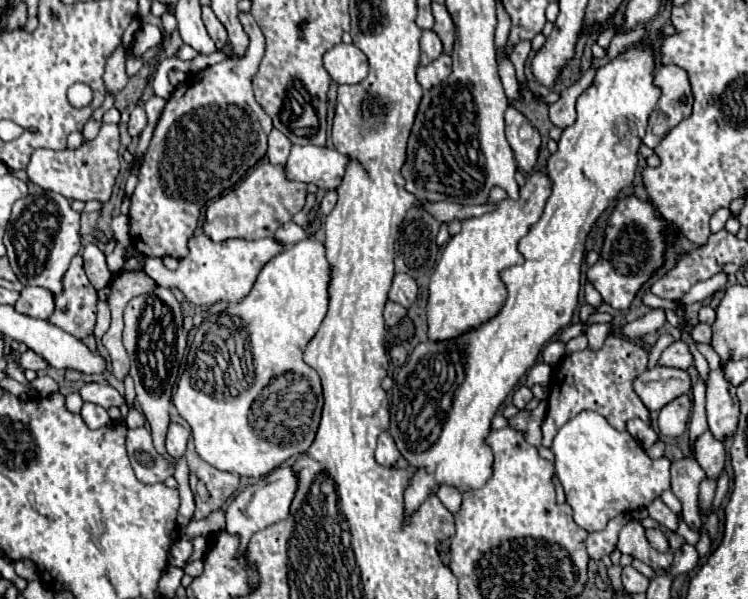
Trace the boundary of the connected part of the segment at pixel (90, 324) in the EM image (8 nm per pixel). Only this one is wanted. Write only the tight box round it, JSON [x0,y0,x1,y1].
[48,254,98,336]

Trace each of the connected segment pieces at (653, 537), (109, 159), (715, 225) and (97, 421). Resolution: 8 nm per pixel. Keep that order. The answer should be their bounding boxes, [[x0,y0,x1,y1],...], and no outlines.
[[646,530,670,552],[26,124,120,204],[710,208,732,232],[80,402,110,430]]

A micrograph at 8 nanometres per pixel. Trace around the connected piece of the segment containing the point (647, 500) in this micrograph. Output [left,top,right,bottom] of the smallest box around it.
[552,412,670,532]

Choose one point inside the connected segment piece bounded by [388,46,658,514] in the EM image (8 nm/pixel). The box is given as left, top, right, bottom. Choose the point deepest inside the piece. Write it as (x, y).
(439, 419)

